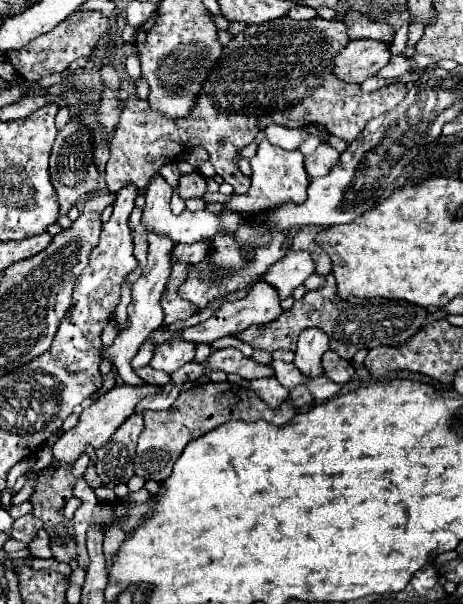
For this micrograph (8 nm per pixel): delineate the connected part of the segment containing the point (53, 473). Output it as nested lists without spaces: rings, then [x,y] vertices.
[[[81,454],[73,464],[65,464],[65,466],[49,466],[45,468],[39,476],[37,482],[33,486],[33,494],[29,498],[29,502],[33,504],[33,516],[43,520],[43,530],[51,536],[51,550],[53,550],[53,558],[59,562],[71,562],[75,558],[75,536],[73,536],[73,524],[71,520],[67,520],[63,516],[63,506],[65,502],[73,496],[73,484],[77,482],[77,478],[81,478],[87,470],[89,464],[89,456]]]

